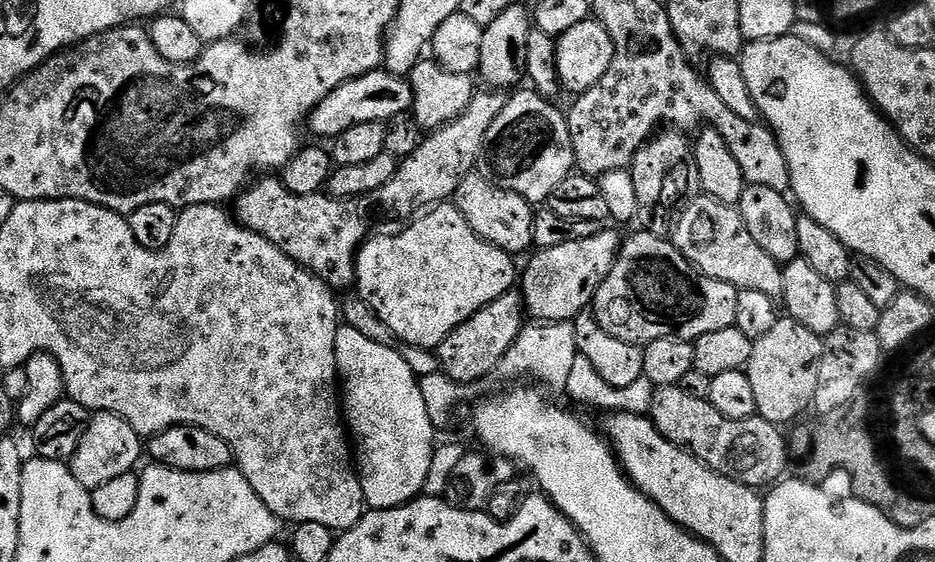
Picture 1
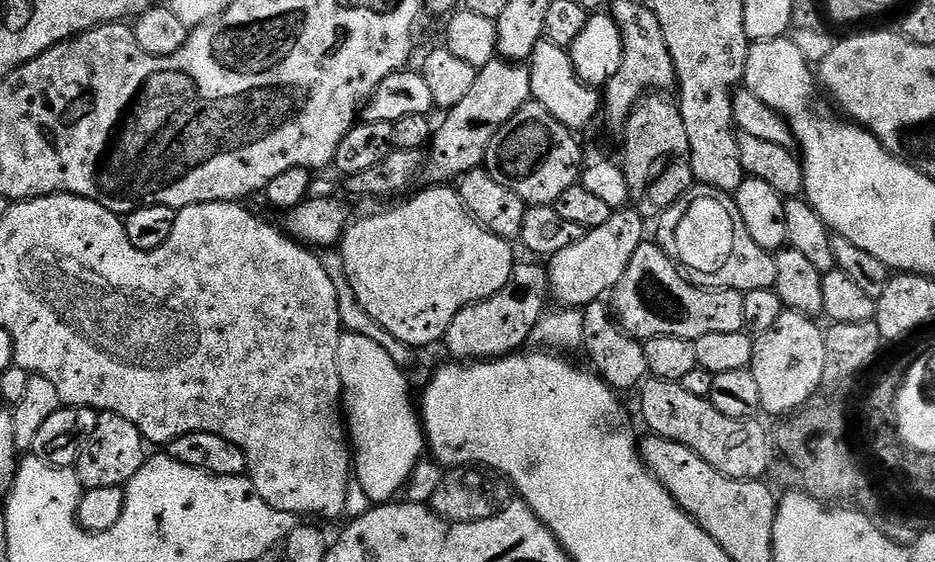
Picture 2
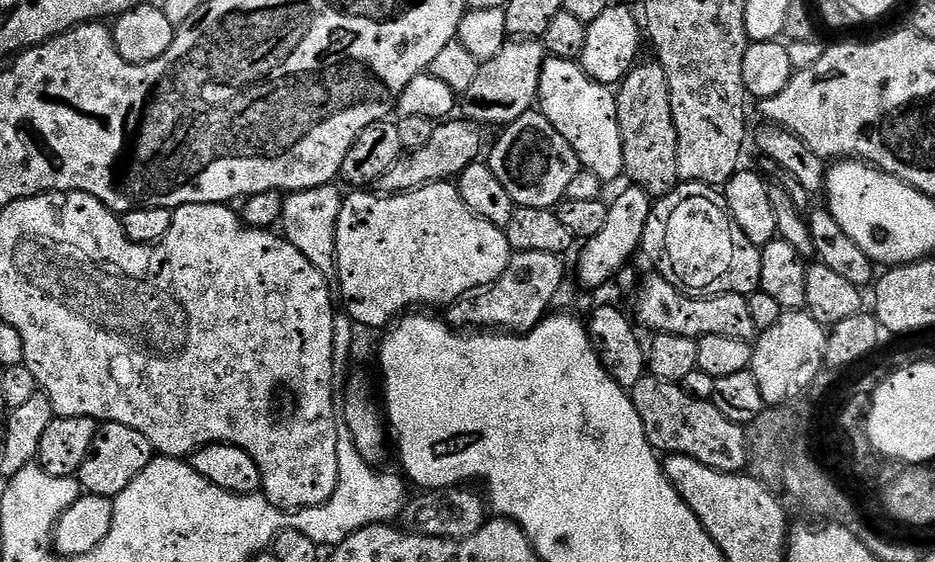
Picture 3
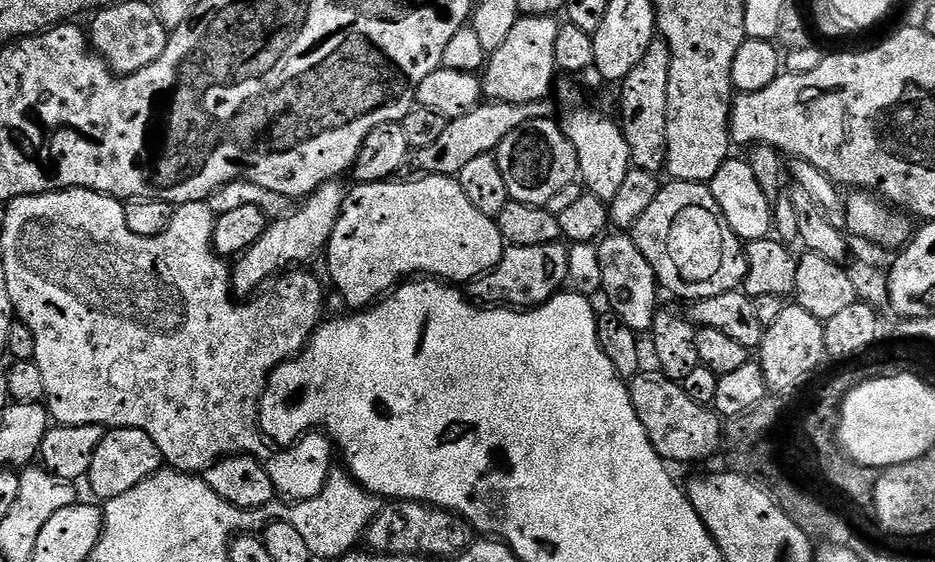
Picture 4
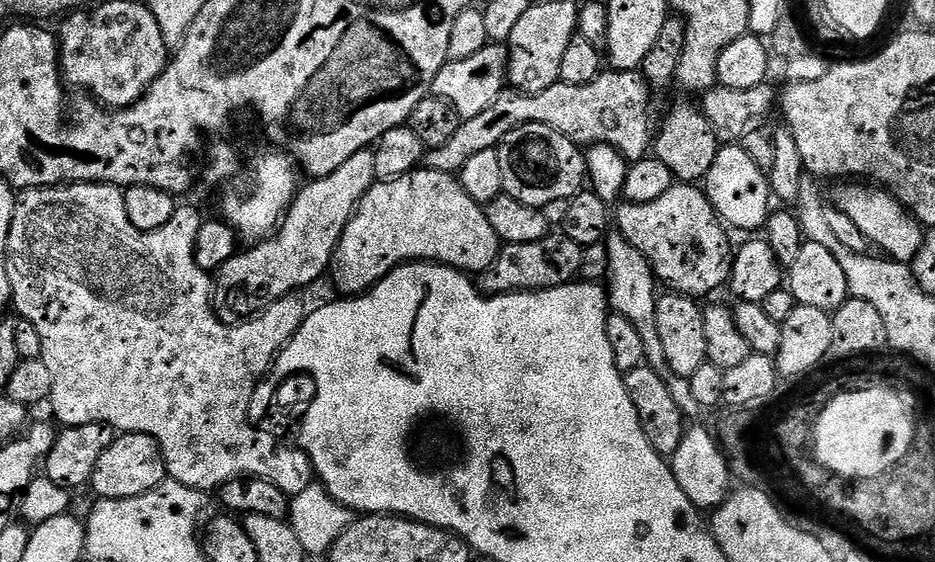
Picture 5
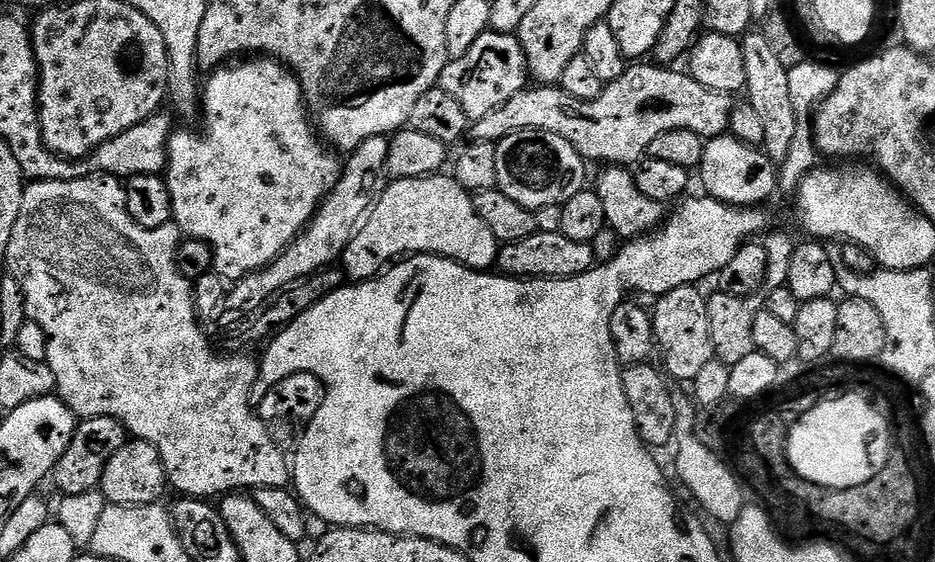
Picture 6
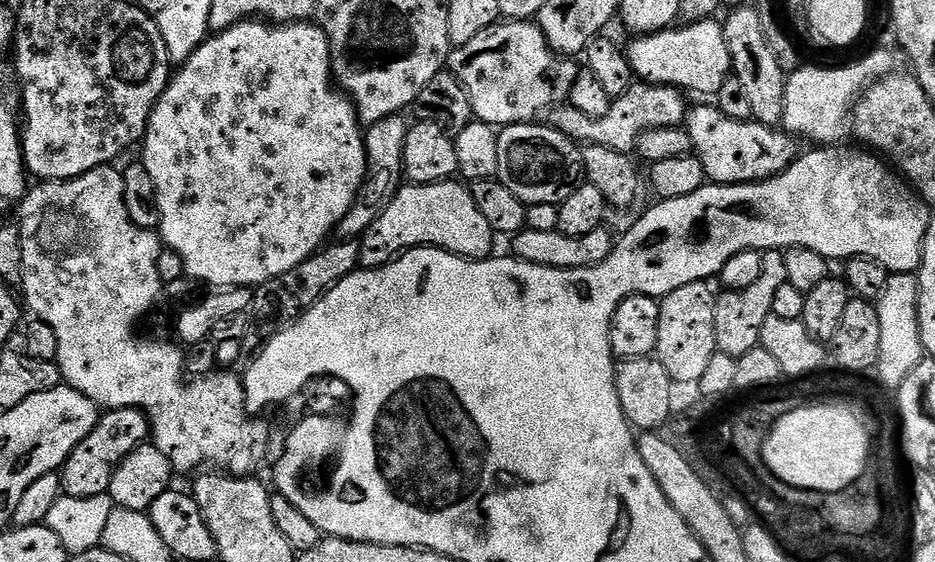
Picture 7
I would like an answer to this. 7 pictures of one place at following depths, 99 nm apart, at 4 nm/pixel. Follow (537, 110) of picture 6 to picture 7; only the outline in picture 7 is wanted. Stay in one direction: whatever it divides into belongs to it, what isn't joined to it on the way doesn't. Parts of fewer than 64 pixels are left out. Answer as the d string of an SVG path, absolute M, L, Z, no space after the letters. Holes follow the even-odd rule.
M636 82L630 90L626 90L626 94L613 99L610 110L606 110L602 118L592 120L590 114L582 114L582 110L565 102L559 108L551 109L547 113L546 120L551 127L558 129L562 135L569 136L571 140L583 142L585 145L610 146L610 150L628 154L635 149L638 138L643 132L655 128L681 127L690 111L690 104L684 99L686 99L685 93L679 88L671 88L669 84Z

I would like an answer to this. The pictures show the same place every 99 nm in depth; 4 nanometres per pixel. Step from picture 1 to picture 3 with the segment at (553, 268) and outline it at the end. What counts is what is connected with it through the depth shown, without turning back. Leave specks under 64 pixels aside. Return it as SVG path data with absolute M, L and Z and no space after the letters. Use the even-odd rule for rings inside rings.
M628 186L616 201L611 201L606 230L586 241L584 249L580 252L578 280L585 289L600 288L607 280L615 281L620 273L632 264L632 255L641 251L646 234L646 222L652 213L653 203L653 197L649 196L646 190L635 186Z

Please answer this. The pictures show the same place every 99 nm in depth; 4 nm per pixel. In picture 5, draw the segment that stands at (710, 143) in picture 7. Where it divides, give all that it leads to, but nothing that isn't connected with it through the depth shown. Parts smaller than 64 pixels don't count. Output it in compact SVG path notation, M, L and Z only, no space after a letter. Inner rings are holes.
M724 146L714 158L714 166L703 178L702 191L712 203L712 209L729 229L737 228L744 234L756 234L765 227L774 204L772 186L768 182L769 173L764 172L739 146ZM769 207L769 208L768 208ZM732 227L732 228L731 228Z

